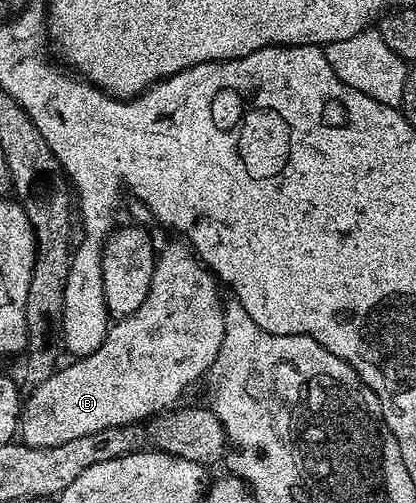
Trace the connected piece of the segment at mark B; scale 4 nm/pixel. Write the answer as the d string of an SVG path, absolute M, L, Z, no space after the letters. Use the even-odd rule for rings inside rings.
M184 241L177 242L167 244L162 251L160 248L143 305L139 305L135 313L116 320L112 324L114 327L104 332L95 353L69 361L73 363L57 369L24 400L19 424L20 442L29 447L67 445L67 441L75 441L75 437L87 437L87 433L99 433L99 429L139 423L160 415L178 406L182 402L181 394L213 366L219 345L223 345L225 328L222 288L213 272L194 255L193 248Z

